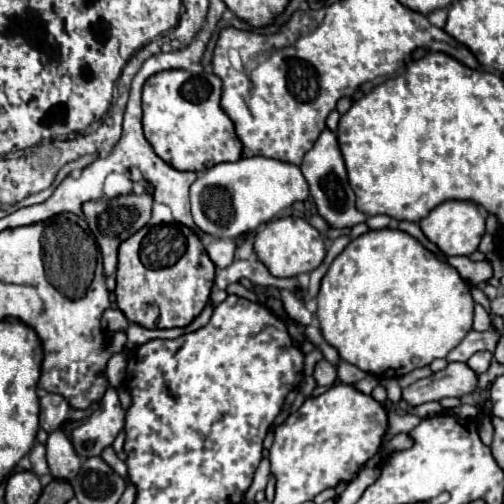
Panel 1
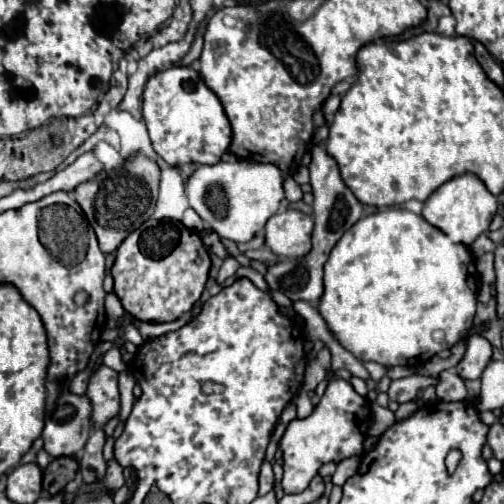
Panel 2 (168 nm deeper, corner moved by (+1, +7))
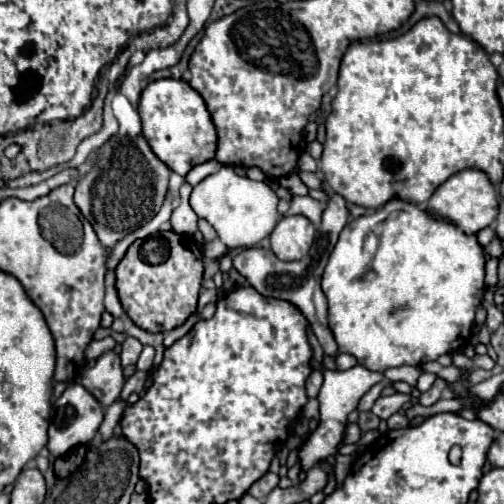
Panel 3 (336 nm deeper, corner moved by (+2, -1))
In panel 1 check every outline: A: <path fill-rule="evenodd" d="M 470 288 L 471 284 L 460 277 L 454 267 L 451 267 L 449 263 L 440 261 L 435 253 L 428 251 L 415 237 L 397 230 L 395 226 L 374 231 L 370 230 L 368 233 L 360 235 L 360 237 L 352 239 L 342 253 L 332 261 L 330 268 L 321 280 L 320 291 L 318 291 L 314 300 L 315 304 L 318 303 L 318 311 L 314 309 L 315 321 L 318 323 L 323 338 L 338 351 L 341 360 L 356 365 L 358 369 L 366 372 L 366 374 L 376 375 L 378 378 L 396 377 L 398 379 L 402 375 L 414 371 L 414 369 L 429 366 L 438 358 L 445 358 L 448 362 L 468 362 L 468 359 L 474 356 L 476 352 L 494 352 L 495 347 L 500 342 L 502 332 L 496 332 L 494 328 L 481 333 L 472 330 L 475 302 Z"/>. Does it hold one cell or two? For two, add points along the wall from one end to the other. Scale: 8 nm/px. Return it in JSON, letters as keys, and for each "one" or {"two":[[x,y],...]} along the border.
{"A":{"two":[[471,329],[458,344],[445,358]]}}

